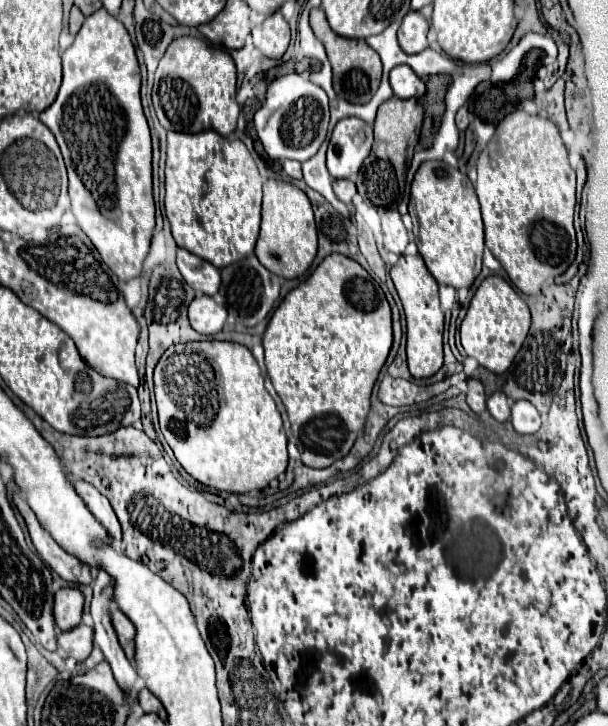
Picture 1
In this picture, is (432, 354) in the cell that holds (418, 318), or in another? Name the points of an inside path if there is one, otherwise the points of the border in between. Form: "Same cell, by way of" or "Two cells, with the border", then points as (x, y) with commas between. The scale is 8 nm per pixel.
Same cell, by way of (428, 337)

